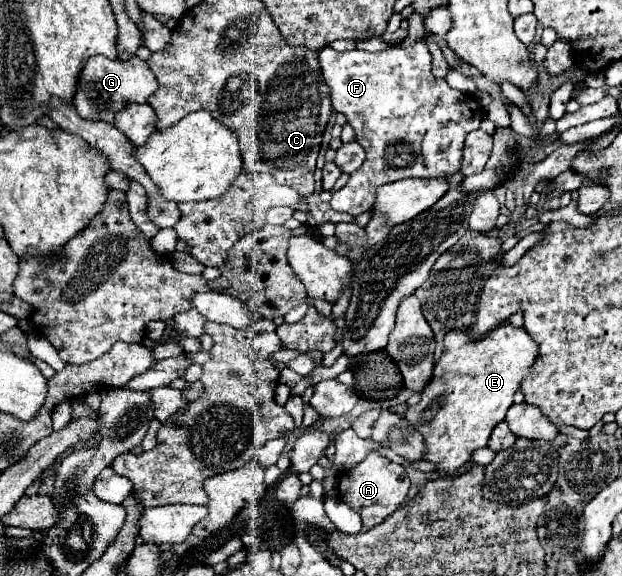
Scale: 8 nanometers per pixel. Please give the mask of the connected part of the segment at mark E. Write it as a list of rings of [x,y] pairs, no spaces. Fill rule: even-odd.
[[[509,322],[497,326],[483,338],[471,338],[467,330],[453,330],[445,334],[443,338],[443,354],[435,362],[433,378],[421,392],[421,400],[415,406],[409,406],[405,412],[405,420],[413,424],[415,430],[419,430],[425,438],[427,452],[423,454],[425,462],[433,462],[437,466],[437,472],[453,474],[463,464],[471,462],[471,456],[475,450],[485,448],[487,440],[493,432],[493,428],[505,420],[505,412],[513,404],[513,394],[521,384],[521,378],[527,374],[527,368],[537,358],[537,344],[533,338],[521,330],[513,328]]]

